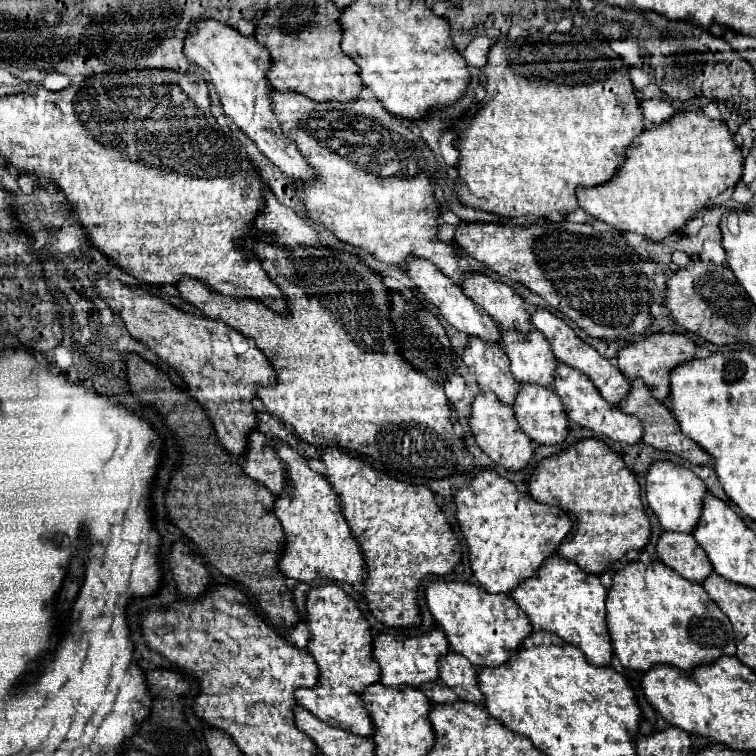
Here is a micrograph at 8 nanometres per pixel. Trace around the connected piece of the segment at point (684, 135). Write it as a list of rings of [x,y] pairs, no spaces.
[[[699,110],[677,112],[671,122],[655,124],[651,130],[643,130],[633,144],[627,148],[623,164],[619,164],[609,182],[591,188],[577,188],[577,202],[581,210],[599,218],[601,222],[623,232],[643,234],[651,240],[663,240],[665,236],[675,234],[681,226],[685,226],[695,210],[711,204],[711,198],[735,186],[743,174],[743,156],[733,142],[733,134],[721,120],[711,120]]]

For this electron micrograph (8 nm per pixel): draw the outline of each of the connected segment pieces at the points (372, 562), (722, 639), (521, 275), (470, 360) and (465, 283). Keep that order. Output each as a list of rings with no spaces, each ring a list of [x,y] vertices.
[[[327,450],[321,456],[325,464],[325,478],[341,498],[341,512],[353,532],[353,538],[361,544],[365,558],[367,578],[363,582],[363,598],[371,614],[395,628],[417,626],[417,588],[427,574],[445,576],[453,572],[453,566],[461,560],[461,546],[435,504],[433,492],[421,484],[405,484],[385,472],[375,470],[367,462]]]
[[[639,560],[627,562],[613,574],[613,586],[607,594],[607,628],[611,634],[611,646],[615,656],[625,668],[645,672],[655,664],[671,664],[681,670],[693,670],[699,664],[707,664],[725,654],[735,654],[735,634],[729,618],[709,598],[699,582],[689,582],[673,572],[663,562],[643,564]]]
[[[547,220],[529,226],[461,222],[455,226],[453,240],[489,270],[525,284],[529,290],[545,298],[551,308],[559,310],[567,320],[595,338],[627,338],[643,334],[651,324],[647,288],[653,288],[653,300],[661,304],[659,300],[667,274],[675,268],[671,264],[671,252],[675,248],[665,248],[665,256],[653,254],[631,246],[617,230],[599,230],[593,224]]]
[[[469,336],[461,358],[465,366],[473,368],[481,390],[497,394],[497,398],[505,404],[513,402],[513,392],[517,392],[517,380],[513,380],[513,374],[509,372],[509,358],[499,344]]]
[[[465,272],[465,278],[459,286],[465,296],[483,308],[501,328],[517,328],[519,332],[533,330],[525,302],[511,290],[511,286],[493,280],[483,272]]]

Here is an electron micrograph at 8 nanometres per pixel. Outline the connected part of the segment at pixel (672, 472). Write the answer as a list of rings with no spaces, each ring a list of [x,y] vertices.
[[[657,460],[645,474],[645,498],[653,514],[659,518],[663,530],[693,532],[701,514],[701,496],[705,496],[705,484],[685,466],[667,460]]]

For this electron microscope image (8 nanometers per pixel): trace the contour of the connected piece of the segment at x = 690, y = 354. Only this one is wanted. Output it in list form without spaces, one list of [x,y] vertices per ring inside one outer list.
[[[657,332],[657,334],[645,334],[639,336],[633,344],[623,346],[617,352],[617,366],[619,370],[627,376],[627,378],[643,378],[643,382],[651,388],[653,396],[657,400],[665,400],[665,396],[669,396],[669,372],[677,366],[683,364],[685,360],[695,358],[695,342],[689,340],[685,334],[679,332]]]

